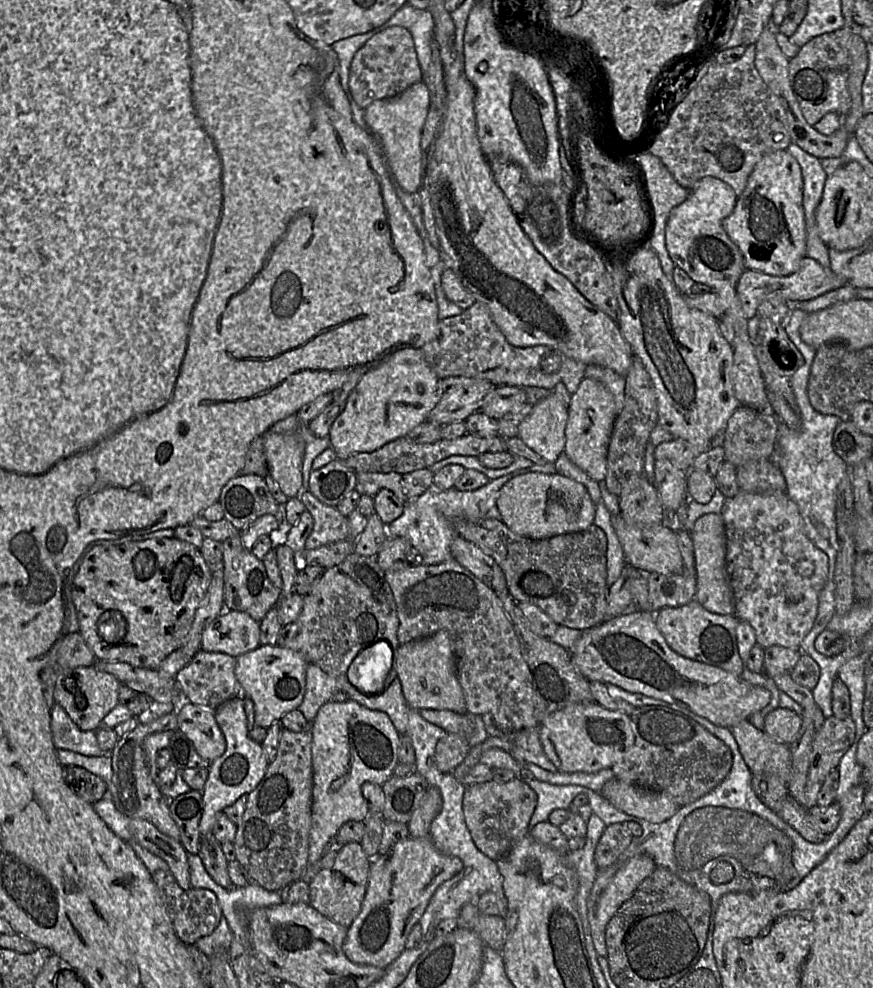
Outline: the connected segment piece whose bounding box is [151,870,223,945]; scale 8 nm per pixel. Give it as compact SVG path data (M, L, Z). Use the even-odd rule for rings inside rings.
M158 870L151 875L174 930L181 941L187 945L194 945L199 939L214 932L223 915L218 899L212 891L194 888L182 889L169 870Z

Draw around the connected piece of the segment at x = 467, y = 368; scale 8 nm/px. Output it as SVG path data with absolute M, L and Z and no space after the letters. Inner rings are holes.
M475 302L457 316L448 317L439 322L439 335L422 348L424 358L439 379L448 377L467 377L487 380L495 387L508 385L517 387L541 387L552 391L558 383L563 383L570 394L576 392L584 378L586 365L565 356L560 351L544 345L519 348L511 345L494 323L488 309Z

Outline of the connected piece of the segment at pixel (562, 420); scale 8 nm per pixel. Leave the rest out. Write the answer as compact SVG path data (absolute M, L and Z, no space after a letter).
M550 392L521 421L518 437L546 462L554 463L564 453L567 419L568 404Z

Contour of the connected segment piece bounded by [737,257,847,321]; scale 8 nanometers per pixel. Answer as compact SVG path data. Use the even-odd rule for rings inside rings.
M809 257L802 259L800 268L789 276L772 276L756 270L746 269L737 283L737 294L745 318L750 321L757 317L760 303L766 297L781 297L792 305L817 298L827 292L838 289L847 283L830 268L822 267Z

